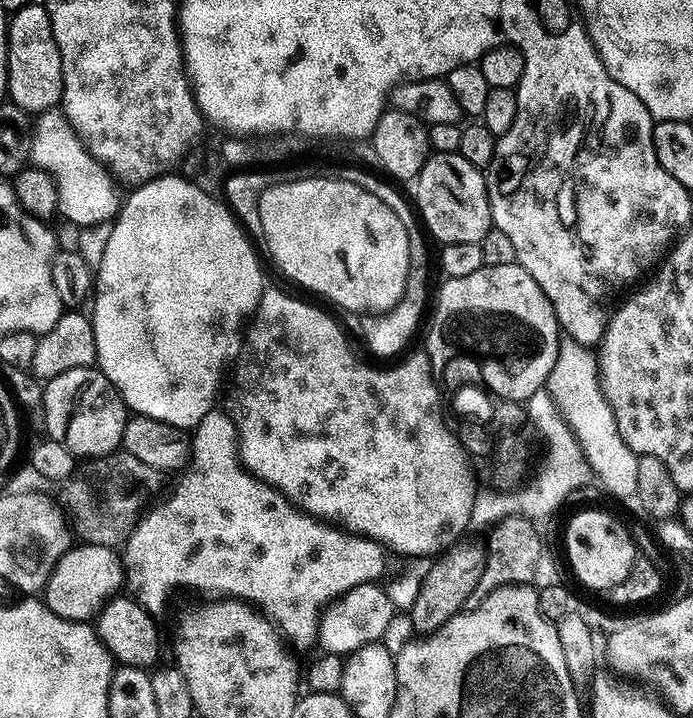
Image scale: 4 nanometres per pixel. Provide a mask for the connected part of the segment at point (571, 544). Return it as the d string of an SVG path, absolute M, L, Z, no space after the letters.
M588 508L568 520L564 528L564 548L568 551L568 564L572 572L588 588L601 594L623 582L630 574L638 555L636 544L628 528L616 516Z

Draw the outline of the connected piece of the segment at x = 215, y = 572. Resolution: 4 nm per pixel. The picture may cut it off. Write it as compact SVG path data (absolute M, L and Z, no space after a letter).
M210 411L206 414L206 418L202 418L202 422L196 425L190 436L190 459L183 469L182 475L184 477L177 484L172 497L158 505L157 508L152 506L145 511L144 515L140 517L140 521L137 522L136 529L130 533L122 548L122 556L126 561L127 583L129 585L132 583L133 590L131 589L131 591L134 593L135 599L139 600L145 608L155 609L155 604L162 603L167 598L168 591L176 587L198 588L204 592L216 592L212 594L229 594L231 597L258 606L259 611L263 612L289 641L310 640L312 642L317 639L317 627L322 606L327 605L336 596L358 586L360 583L373 583L379 579L378 576L384 568L384 556L386 557L385 549L381 548L379 544L362 536L354 536L349 532L339 530L301 512L298 508L289 504L288 500L277 489L269 487L268 484L263 484L261 480L256 479L244 468L238 457L236 428L232 420L229 419L227 411Z

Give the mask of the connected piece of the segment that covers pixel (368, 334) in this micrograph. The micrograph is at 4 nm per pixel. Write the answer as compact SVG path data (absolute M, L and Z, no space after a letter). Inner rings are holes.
M344 166L339 169L338 176L339 179L346 182L354 182L354 186L362 186L362 190L370 190L370 194L374 194L374 198L378 198L378 202L386 202L386 206L390 206L390 210L394 210L394 214L404 212L404 216L408 216L408 222L404 218L399 219L402 226L406 226L406 234L410 234L410 237L412 237L412 228L414 228L418 240L424 240L420 246L414 246L414 242L418 244L418 240L410 238L410 266L408 267L408 281L404 287L402 298L389 312L368 314L361 319L364 320L361 322L360 328L364 331L365 346L376 356L397 355L396 357L399 357L409 347L407 344L415 338L416 331L420 328L420 319L423 316L425 319L426 309L430 304L430 292L428 296L428 253L430 252L430 244L426 239L425 229L422 226L414 226L414 222L418 219L417 213L409 201L404 201L403 194L396 189L399 187L387 179L384 179L385 181L379 180L372 172L375 171L364 166ZM424 307L426 307L425 312Z

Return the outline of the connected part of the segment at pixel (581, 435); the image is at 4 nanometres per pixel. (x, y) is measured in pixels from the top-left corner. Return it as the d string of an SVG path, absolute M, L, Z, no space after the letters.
M561 337L558 358L545 388L572 438L578 443L595 481L612 496L633 499L638 484L639 457L622 442L613 411L600 390L597 355L574 338Z

